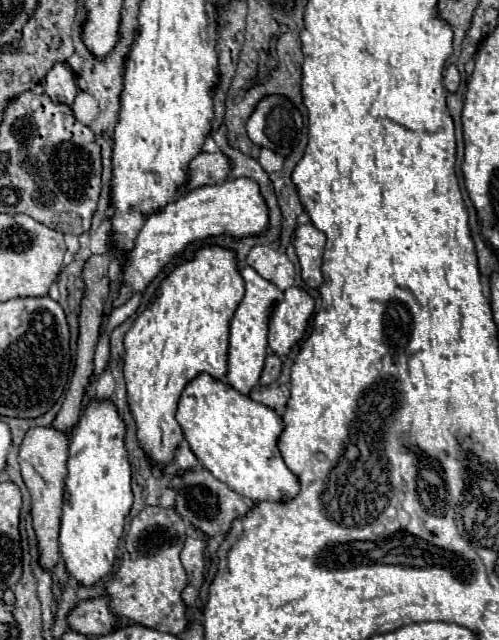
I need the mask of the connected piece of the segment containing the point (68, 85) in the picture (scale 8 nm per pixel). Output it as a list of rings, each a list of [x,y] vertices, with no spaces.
[[[54,64],[54,68],[46,74],[46,94],[54,102],[72,106],[72,102],[78,94],[78,86],[76,86],[74,78],[76,78],[74,72],[66,64]]]

